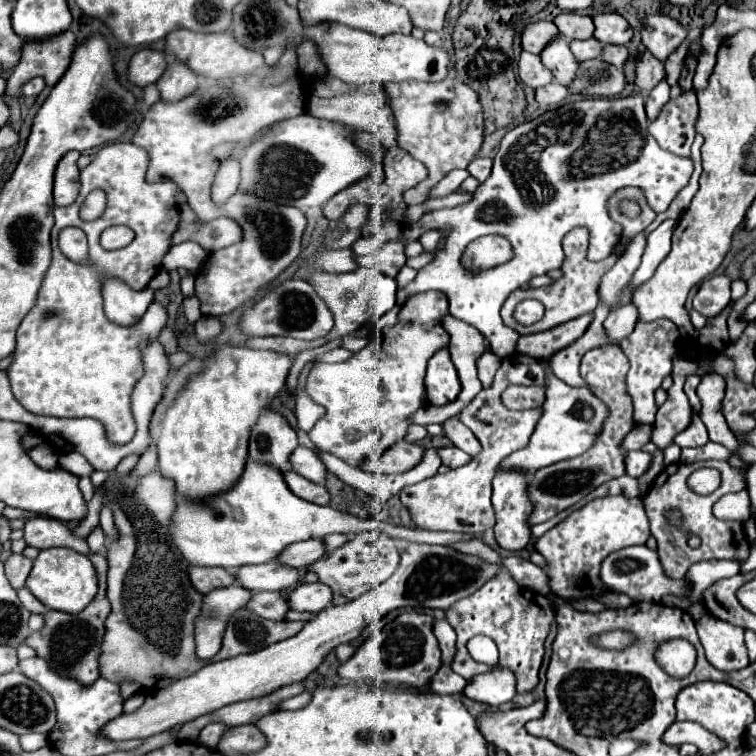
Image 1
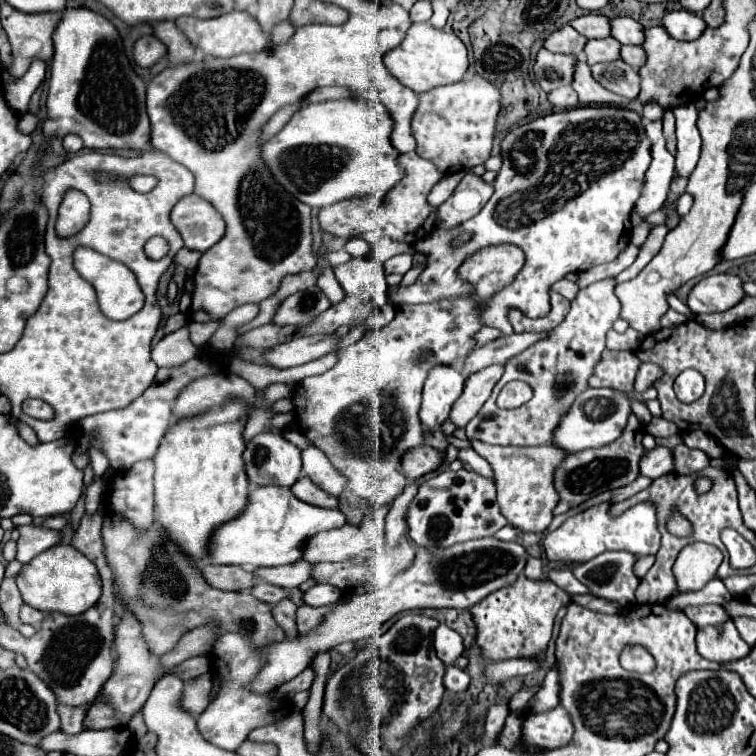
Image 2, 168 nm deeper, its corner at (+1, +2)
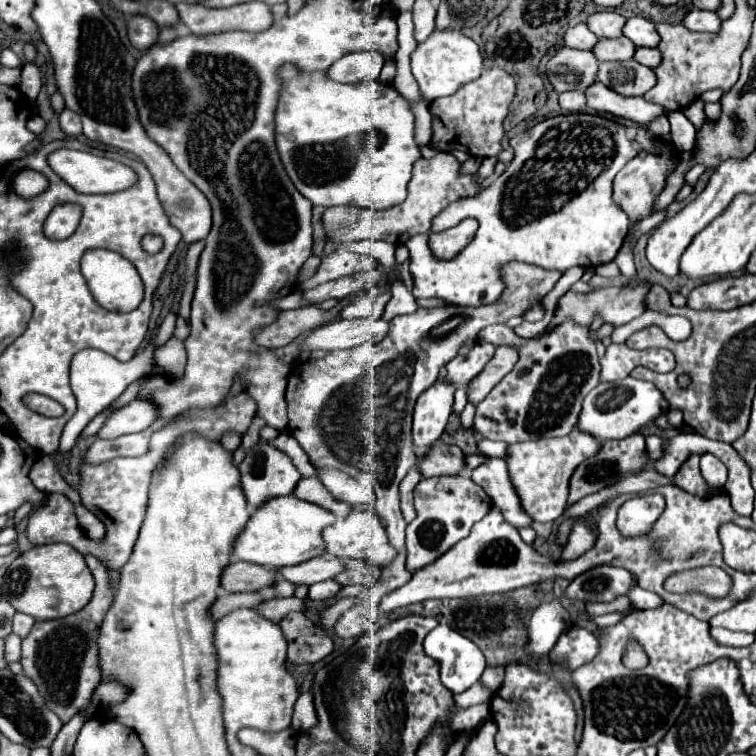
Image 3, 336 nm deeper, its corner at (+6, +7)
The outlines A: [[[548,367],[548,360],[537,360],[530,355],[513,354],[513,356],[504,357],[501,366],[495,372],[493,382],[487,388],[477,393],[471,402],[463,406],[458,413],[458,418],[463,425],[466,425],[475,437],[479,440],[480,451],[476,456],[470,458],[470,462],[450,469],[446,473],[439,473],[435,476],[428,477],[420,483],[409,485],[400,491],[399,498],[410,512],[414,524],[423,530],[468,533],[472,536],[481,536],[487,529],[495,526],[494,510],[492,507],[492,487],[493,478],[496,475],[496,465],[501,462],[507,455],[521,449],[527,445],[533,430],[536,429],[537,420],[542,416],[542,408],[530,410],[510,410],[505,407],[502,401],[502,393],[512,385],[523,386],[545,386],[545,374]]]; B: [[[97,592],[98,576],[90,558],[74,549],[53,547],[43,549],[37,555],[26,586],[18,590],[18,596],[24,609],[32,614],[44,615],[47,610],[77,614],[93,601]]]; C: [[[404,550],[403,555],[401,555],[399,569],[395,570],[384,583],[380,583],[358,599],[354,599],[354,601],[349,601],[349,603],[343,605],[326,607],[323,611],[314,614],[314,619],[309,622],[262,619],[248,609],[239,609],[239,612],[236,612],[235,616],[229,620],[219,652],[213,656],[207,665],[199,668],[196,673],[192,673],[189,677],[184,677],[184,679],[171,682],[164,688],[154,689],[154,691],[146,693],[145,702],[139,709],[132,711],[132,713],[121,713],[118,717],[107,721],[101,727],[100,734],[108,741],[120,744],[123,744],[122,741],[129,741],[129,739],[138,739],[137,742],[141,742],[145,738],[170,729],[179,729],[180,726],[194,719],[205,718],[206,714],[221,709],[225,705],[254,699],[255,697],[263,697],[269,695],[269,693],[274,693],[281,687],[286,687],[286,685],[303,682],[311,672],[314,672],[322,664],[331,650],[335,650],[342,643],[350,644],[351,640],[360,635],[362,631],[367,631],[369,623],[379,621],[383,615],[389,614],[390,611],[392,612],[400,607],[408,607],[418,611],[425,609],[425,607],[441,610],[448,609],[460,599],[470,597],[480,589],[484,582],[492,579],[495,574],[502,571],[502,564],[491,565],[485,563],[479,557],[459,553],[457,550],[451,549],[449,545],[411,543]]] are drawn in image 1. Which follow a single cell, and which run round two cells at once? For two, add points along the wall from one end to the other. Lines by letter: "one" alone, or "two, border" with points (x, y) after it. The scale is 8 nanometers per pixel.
A: one
B: two, border (25, 586), (36, 597), (48, 609)
C: two, border (306, 622), (294, 635), (283, 640), (258, 650), (211, 661)

